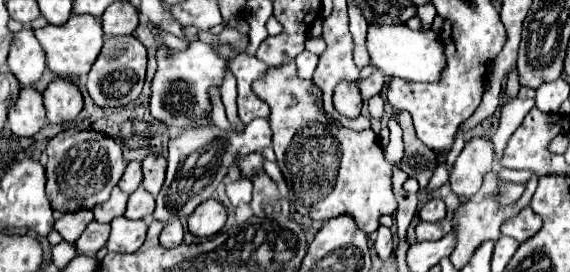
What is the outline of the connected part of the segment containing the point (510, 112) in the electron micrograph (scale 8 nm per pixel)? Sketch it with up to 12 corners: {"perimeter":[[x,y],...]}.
{"perimeter":[[521,98],[501,104],[501,124],[493,134],[495,160],[501,158],[505,142],[535,106]]}

